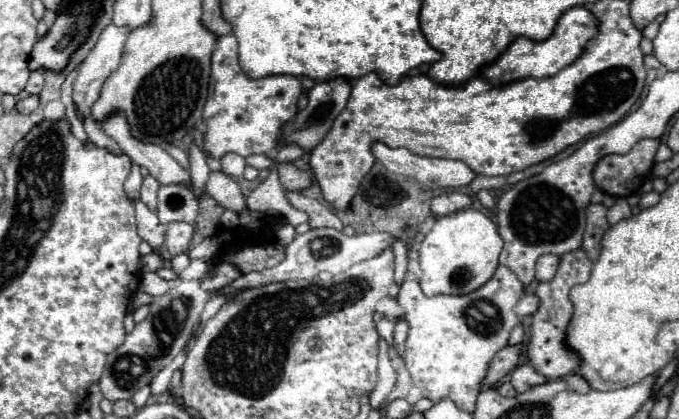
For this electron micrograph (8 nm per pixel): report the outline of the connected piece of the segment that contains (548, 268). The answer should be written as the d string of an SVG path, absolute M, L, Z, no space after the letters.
M543 255L543 257L539 257L535 279L537 281L551 281L555 277L557 265L559 265L559 257L557 255Z

